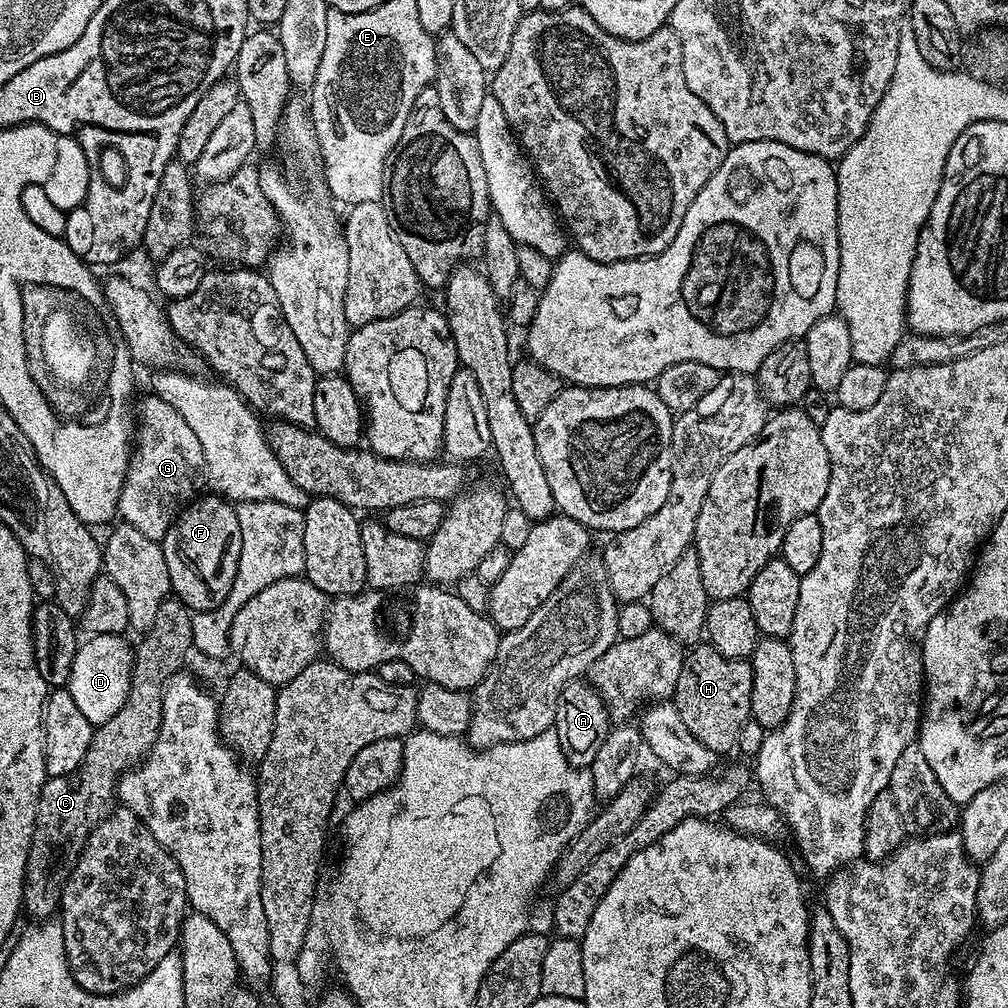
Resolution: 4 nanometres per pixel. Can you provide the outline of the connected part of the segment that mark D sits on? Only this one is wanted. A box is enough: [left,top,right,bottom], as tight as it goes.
[69,635,135,726]

